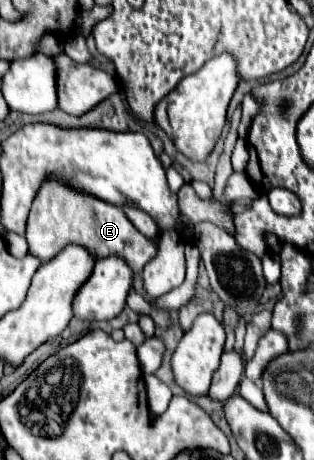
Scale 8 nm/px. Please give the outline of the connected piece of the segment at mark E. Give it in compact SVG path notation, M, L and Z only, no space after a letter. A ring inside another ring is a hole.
M48 178L44 182L32 204L30 218L26 224L26 240L28 252L42 262L52 260L68 244L78 244L86 248L94 256L94 260L102 260L108 256L118 256L126 260L126 264L134 268L136 274L140 274L144 264L156 254L154 242L142 236L130 224L122 208L106 204L86 194L78 194L56 178Z

